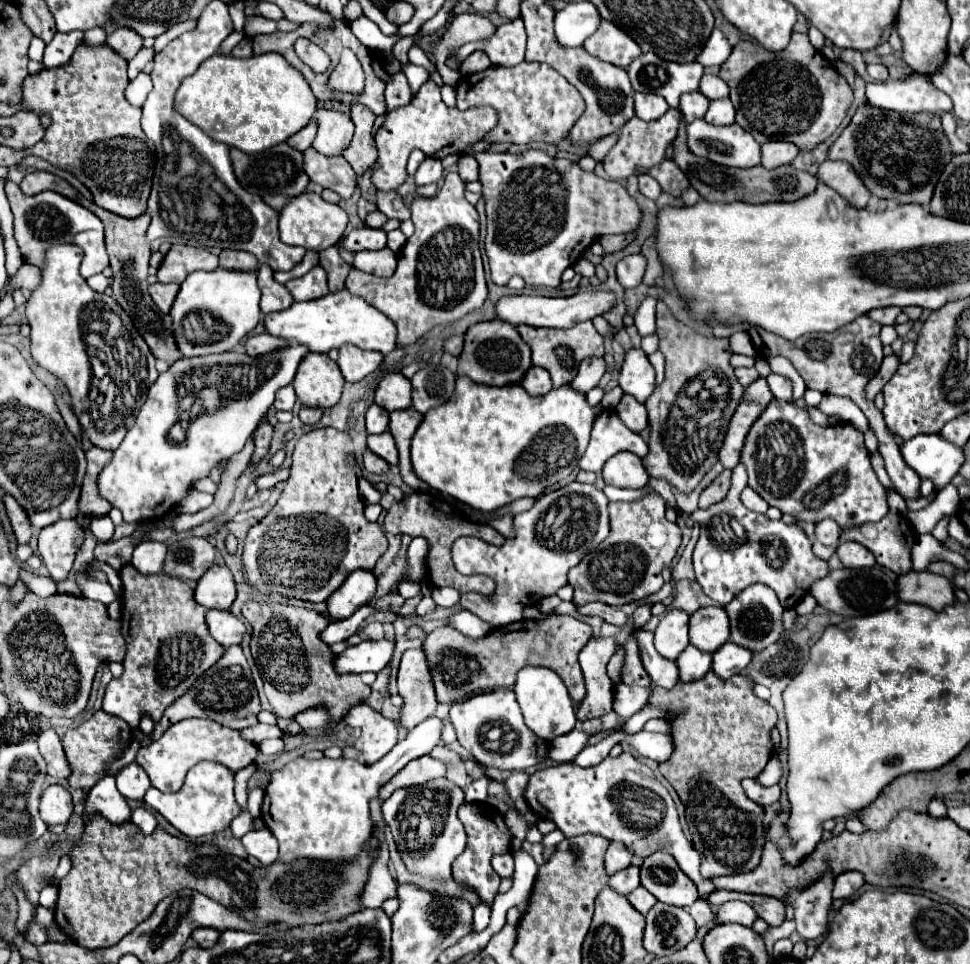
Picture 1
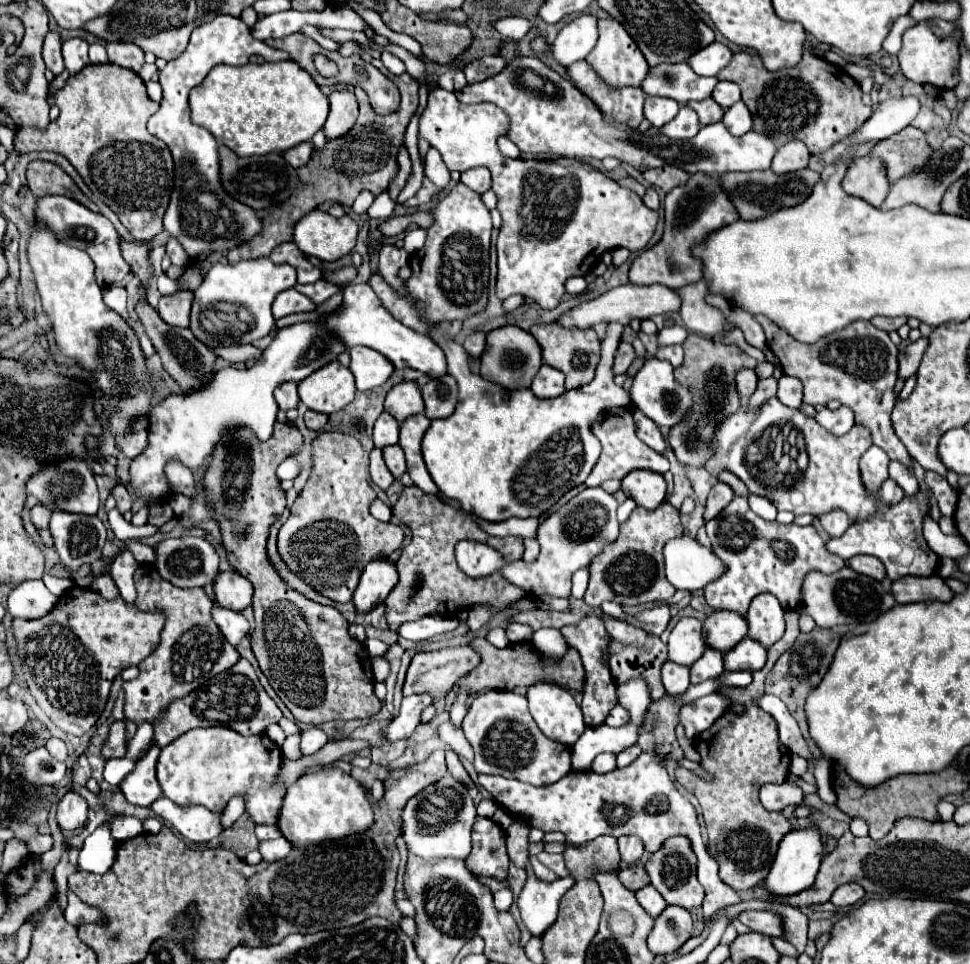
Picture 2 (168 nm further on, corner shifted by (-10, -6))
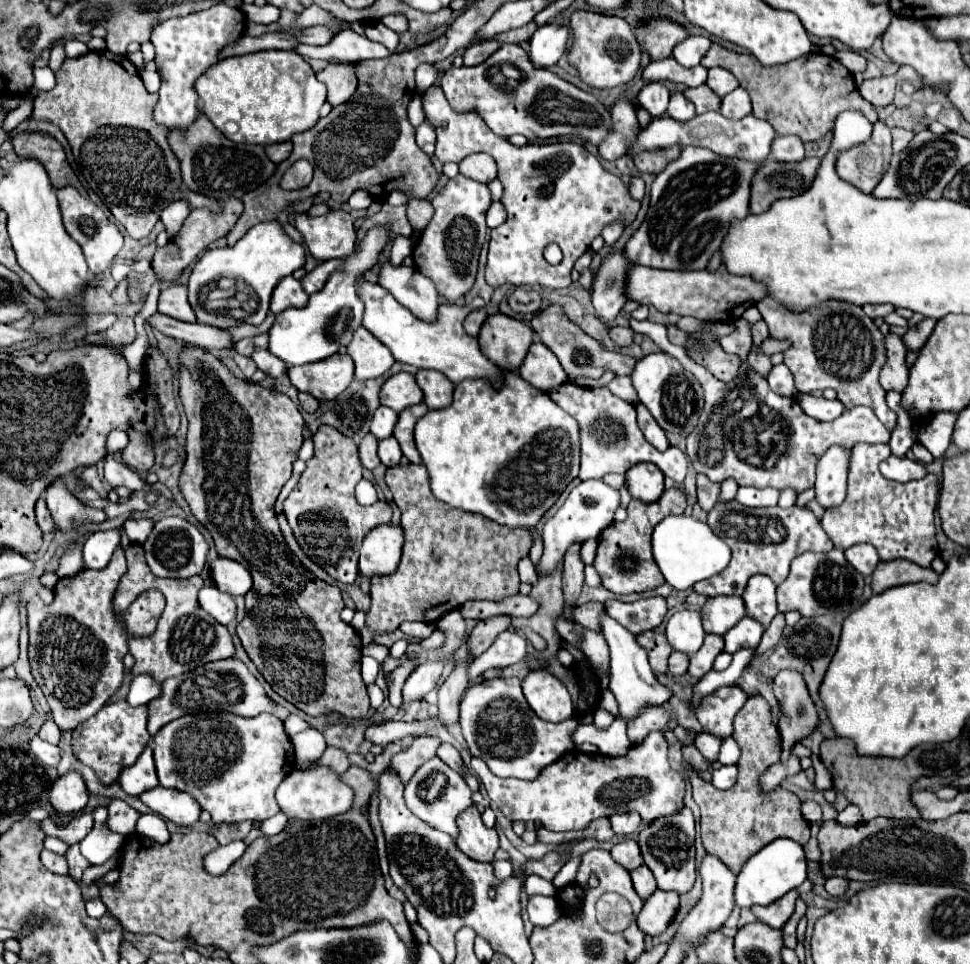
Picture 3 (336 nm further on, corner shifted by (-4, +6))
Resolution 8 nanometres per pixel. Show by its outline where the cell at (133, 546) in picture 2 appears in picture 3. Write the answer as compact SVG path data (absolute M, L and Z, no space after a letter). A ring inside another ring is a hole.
M119 529L91 533L89 539L85 541L83 569L103 569L109 563L113 551L119 547L119 543L121 543Z

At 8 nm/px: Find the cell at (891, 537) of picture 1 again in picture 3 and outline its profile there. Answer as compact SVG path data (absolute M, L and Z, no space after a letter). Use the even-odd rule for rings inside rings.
M857 443L851 449L847 497L839 507L825 511L821 527L837 549L845 551L857 543L871 543L881 561L907 559L921 567L929 567L939 553L933 525L937 477L925 475L923 479L911 483L889 481L879 471L879 463L889 455L891 451L885 443Z

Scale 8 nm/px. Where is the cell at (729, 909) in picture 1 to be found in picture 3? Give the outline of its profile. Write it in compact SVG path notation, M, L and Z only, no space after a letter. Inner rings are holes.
M791 891L791 893L783 895L779 901L773 901L771 905L765 905L765 907L763 905L753 905L751 911L757 917L757 921L767 923L773 929L781 929L787 923L787 919L791 917L797 897L799 897L797 891Z

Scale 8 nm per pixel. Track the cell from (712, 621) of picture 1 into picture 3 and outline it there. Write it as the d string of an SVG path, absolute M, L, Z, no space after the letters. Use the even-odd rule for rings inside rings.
M709 597L701 609L703 629L715 635L725 635L745 615L745 603L741 597Z

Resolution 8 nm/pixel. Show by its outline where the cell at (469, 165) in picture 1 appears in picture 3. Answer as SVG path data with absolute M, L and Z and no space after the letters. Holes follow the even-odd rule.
M475 153L475 155L465 157L459 163L459 173L473 179L473 181L489 183L489 181L493 181L497 177L497 165L489 155Z

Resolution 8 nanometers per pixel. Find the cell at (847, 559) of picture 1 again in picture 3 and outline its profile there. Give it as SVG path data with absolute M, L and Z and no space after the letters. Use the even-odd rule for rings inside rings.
M855 545L845 551L845 557L863 575L871 575L879 565L879 555L871 545Z

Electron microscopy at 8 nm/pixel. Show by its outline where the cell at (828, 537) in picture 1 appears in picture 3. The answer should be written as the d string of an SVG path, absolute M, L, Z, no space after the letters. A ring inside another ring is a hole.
M831 447L817 465L815 499L823 509L839 507L847 489L847 459L849 451Z

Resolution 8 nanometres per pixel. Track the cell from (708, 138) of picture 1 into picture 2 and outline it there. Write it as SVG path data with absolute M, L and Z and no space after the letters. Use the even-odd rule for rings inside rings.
M515 57L505 65L501 73L481 83L465 85L455 91L455 97L469 105L477 101L491 101L505 111L511 119L511 141L523 153L553 153L563 157L591 157L605 159L615 157L629 163L637 171L647 171L663 165L677 165L687 173L729 173L729 171L765 171L771 167L771 159L777 151L771 137L749 131L741 137L733 137L723 123L701 127L701 131L689 141L673 141L661 137L661 133L639 133L629 127L619 127L605 121L599 107L575 89L567 79L543 65L535 57Z

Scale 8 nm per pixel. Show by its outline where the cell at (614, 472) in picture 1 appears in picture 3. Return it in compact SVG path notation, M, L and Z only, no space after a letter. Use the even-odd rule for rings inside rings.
M637 463L625 473L625 485L633 499L653 503L663 493L663 473L659 473L657 465Z

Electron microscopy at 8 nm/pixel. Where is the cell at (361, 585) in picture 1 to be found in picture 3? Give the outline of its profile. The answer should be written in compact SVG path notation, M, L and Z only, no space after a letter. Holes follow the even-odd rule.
M381 525L375 527L361 545L359 559L359 575L373 579L395 573L403 547L403 531L401 527Z

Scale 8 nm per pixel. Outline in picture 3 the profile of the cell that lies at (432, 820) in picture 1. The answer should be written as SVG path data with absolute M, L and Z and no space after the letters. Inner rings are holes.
M433 757L431 761L423 763L415 771L415 775L411 777L411 781L405 787L405 803L415 817L425 821L433 829L439 829L439 831L451 835L453 839L457 839L457 835L459 835L457 815L473 805L471 789L463 781L463 777L457 771L453 771L447 763L443 763L439 757Z

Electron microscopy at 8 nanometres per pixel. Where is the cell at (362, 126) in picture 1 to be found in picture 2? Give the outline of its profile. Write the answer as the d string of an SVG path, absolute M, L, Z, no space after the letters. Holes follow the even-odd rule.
M353 41L341 43L339 53L345 55L345 57L347 55L359 55L363 61L371 63L383 75L387 75L401 91L399 109L395 113L389 113L389 115L373 113L373 107L369 105L367 93L361 87L355 87L355 97L359 101L359 117L357 117L357 123L353 125L353 129L349 133L333 139L333 141L327 141L321 151L315 147L311 161L305 167L297 169L297 175L299 175L299 181L301 181L297 185L297 189L291 193L291 197L285 203L281 203L279 207L273 207L269 211L269 215L261 219L263 229L261 229L261 233L257 233L257 237L251 237L245 245L239 245L237 249L229 251L229 255L227 255L229 263L237 263L237 261L247 259L247 257L267 257L277 245L281 245L285 241L291 241L295 223L301 217L305 217L307 213L311 213L313 209L317 209L319 205L323 205L325 201L335 201L335 203L341 203L343 207L351 207L355 197L363 189L371 191L373 195L379 195L379 193L389 189L391 179L397 175L397 171L399 171L397 155L399 155L399 149L403 147L405 129L407 129L407 123L409 123L411 115L415 113L415 109L419 105L419 95L417 95L419 93L419 81L413 79L409 73L403 73L399 77L391 75L385 69L385 65L381 63L381 59L369 57ZM259 235L261 235L261 239L259 239Z

